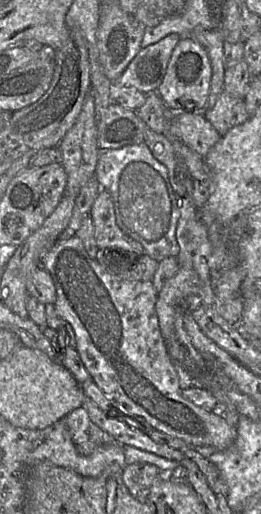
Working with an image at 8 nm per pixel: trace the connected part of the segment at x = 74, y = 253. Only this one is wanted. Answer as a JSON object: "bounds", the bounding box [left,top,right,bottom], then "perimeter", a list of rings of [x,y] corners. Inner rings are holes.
{"bounds":[40,233,237,451],"perimeter":[[[74,233],[61,236],[44,254],[40,267],[53,279],[56,288],[53,306],[56,313],[73,328],[75,349],[92,380],[111,402],[125,414],[142,416],[155,429],[183,440],[192,448],[212,447],[223,451],[234,443],[237,427],[229,425],[219,414],[195,405],[182,395],[182,388],[192,386],[180,380],[177,365],[168,353],[155,310],[157,292],[152,281],[130,281],[112,273],[87,254],[81,240]]]}

